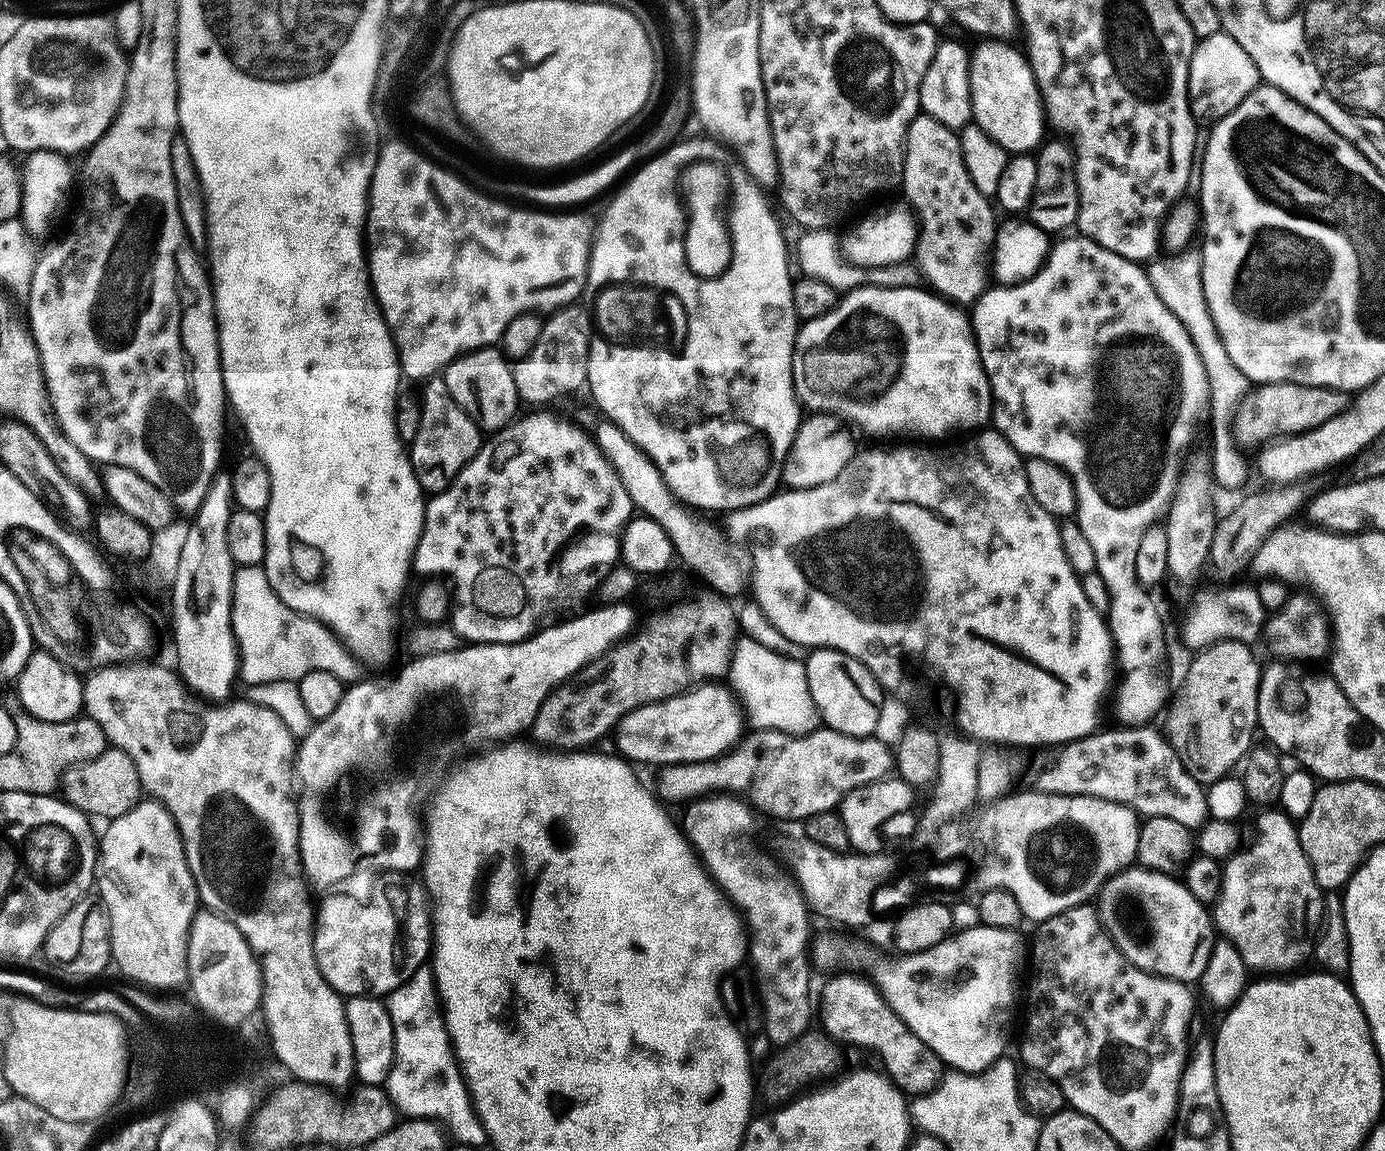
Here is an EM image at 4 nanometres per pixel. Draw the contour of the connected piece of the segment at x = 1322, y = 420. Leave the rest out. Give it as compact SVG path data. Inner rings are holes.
M1262 384L1253 387L1242 398L1232 419L1232 435L1237 448L1259 449L1277 438L1299 436L1301 432L1330 422L1330 418L1343 412L1349 403L1349 393L1335 388L1319 388L1309 384Z

